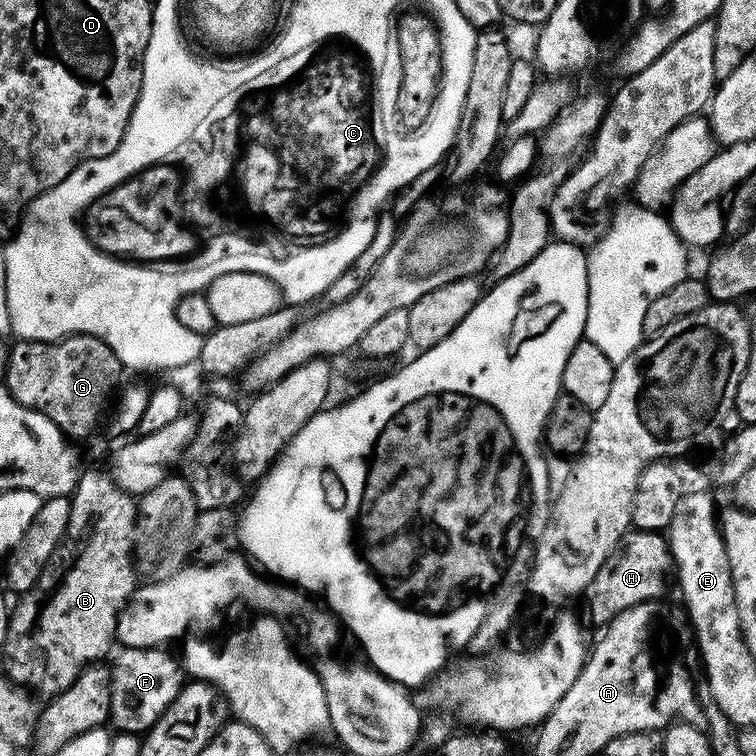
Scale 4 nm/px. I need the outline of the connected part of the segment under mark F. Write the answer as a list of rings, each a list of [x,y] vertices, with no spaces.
[[[129,646],[114,663],[112,675],[112,697],[110,698],[110,706],[112,714],[110,717],[111,723],[116,723],[115,726],[119,731],[130,732],[133,734],[143,734],[148,729],[154,726],[154,722],[158,722],[158,718],[170,706],[170,702],[174,702],[174,698],[180,693],[180,689],[186,683],[186,672],[182,667],[181,661],[176,660],[168,653],[169,649],[164,646],[155,648],[138,648]]]

